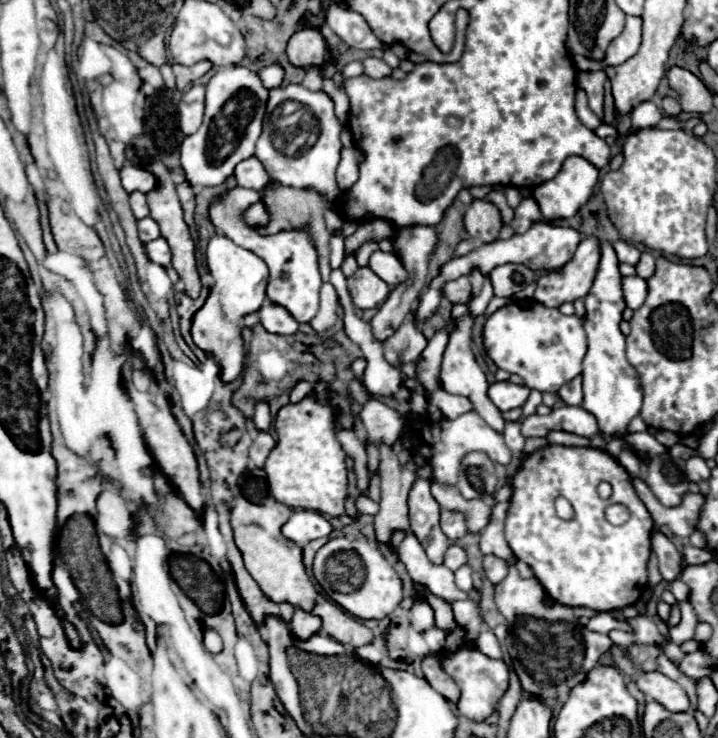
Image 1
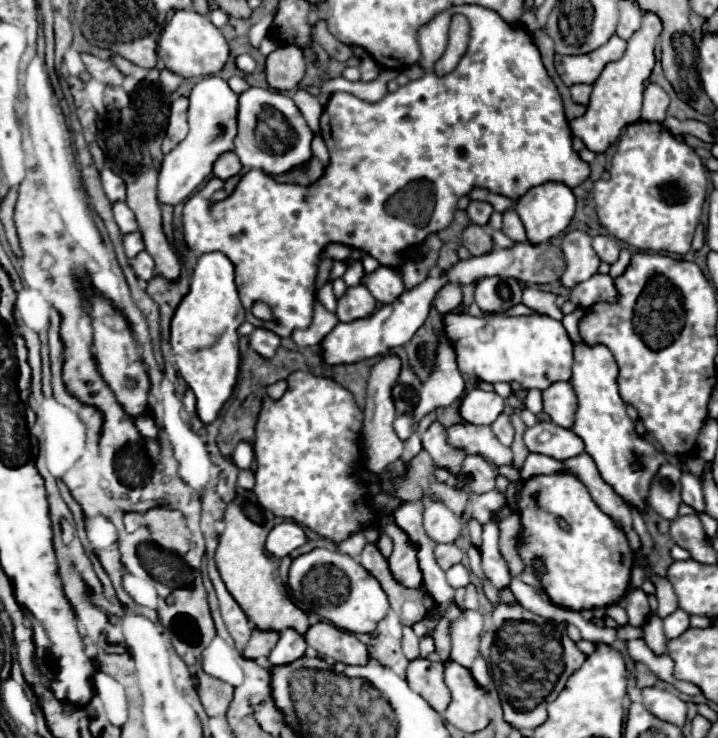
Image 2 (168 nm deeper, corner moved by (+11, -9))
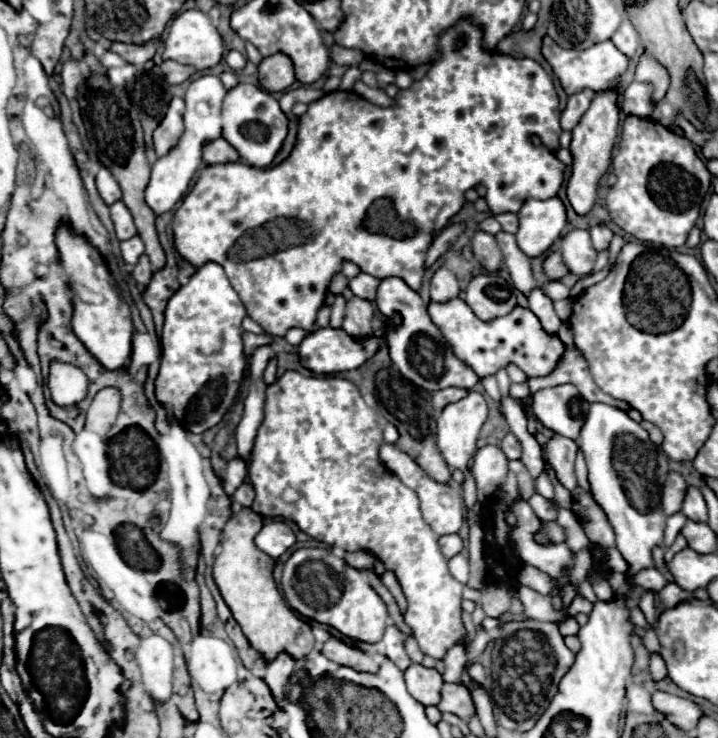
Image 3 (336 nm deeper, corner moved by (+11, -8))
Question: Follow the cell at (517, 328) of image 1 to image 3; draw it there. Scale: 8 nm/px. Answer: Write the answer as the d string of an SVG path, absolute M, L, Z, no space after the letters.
M453 299L447 303L431 301L427 309L431 321L441 329L447 345L477 373L479 379L495 375L509 363L515 363L527 377L545 377L553 373L563 359L565 345L561 343L559 335L553 333L553 337L549 337L549 333L541 329L541 321L537 321L537 315L531 309L517 305L509 315L493 321L481 321L463 299Z

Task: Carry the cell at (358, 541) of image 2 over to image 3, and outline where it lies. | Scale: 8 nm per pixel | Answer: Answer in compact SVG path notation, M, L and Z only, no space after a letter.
M369 551L345 553L345 561L355 569L371 569L373 567L373 555Z

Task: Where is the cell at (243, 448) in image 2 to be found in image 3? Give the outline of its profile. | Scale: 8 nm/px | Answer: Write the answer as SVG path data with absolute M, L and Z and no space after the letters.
M241 457L231 459L229 467L227 467L227 475L223 479L225 491L231 495L245 481L245 477L247 477L247 463L245 463L245 459L241 459Z

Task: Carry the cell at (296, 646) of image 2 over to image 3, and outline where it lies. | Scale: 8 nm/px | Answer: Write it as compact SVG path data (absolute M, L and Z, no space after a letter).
M279 653L273 661L267 663L267 673L265 673L265 683L269 685L269 689L273 691L275 701L283 707L287 703L285 697L285 685L293 673L295 667L295 659L289 657L289 653Z

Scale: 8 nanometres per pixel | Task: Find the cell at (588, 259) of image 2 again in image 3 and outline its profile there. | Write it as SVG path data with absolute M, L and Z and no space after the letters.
M575 229L561 239L561 255L573 275L579 275L579 277L589 275L593 271L593 265L599 253L601 252L598 252L597 256L597 251L591 245L589 231Z

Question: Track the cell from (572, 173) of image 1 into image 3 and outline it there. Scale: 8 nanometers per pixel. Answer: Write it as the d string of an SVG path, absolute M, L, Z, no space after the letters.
M559 197L545 201L525 201L517 213L519 231L517 243L527 257L543 255L555 239L559 239L561 229L567 223L567 209Z

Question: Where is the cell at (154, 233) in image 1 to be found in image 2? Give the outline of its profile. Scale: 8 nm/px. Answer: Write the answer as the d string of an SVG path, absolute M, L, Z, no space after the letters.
M139 232L127 234L127 236L123 238L123 244L125 244L125 254L127 254L127 258L137 256L137 254L145 248L145 246L143 246L143 238L141 238Z

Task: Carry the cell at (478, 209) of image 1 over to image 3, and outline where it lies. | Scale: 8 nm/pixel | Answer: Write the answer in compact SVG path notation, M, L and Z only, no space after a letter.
M477 231L471 239L471 247L473 247L473 255L475 259L489 271L499 269L501 265L501 249L497 247L497 241L493 235L485 233L485 231Z

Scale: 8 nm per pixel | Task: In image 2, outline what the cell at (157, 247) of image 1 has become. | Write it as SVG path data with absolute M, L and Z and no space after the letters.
M143 250L141 254L137 254L135 258L131 258L129 260L129 264L131 264L131 268L135 270L135 274L137 274L137 278L141 278L141 280L151 280L155 274L153 274L153 270L155 270L155 262L153 262L153 258Z

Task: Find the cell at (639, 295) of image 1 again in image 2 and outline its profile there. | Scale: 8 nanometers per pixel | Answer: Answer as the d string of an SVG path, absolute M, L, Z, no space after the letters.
M593 274L589 280L577 284L569 296L569 300L577 306L591 306L599 300L617 298L617 290L613 290L613 278L603 274Z

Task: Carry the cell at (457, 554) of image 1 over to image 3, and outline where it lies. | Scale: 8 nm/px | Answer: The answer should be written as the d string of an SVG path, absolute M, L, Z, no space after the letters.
M443 535L439 539L439 547L441 547L443 555L447 559L451 559L451 557L455 557L455 555L459 555L463 551L463 541L461 541L459 535Z

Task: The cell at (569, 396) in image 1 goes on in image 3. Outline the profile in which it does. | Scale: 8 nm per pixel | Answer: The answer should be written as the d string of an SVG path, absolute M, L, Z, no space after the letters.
M557 385L549 389L539 389L531 399L531 409L535 417L551 431L577 439L585 415L571 413L571 401L579 399L579 391L573 385Z

